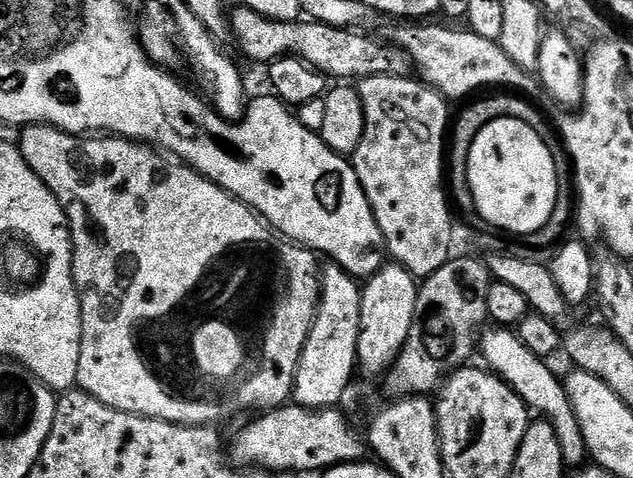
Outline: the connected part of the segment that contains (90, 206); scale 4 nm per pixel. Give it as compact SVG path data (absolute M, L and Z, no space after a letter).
M25 126L20 130L18 145L26 164L34 168L38 180L42 180L42 184L54 192L58 204L62 204L72 230L72 271L82 312L82 348L76 377L79 389L115 410L174 422L178 426L212 426L239 410L267 412L292 398L302 348L320 304L318 258L313 251L289 242L245 202L239 202L218 184L183 162L165 156L151 144L115 136L68 134L57 126Z

